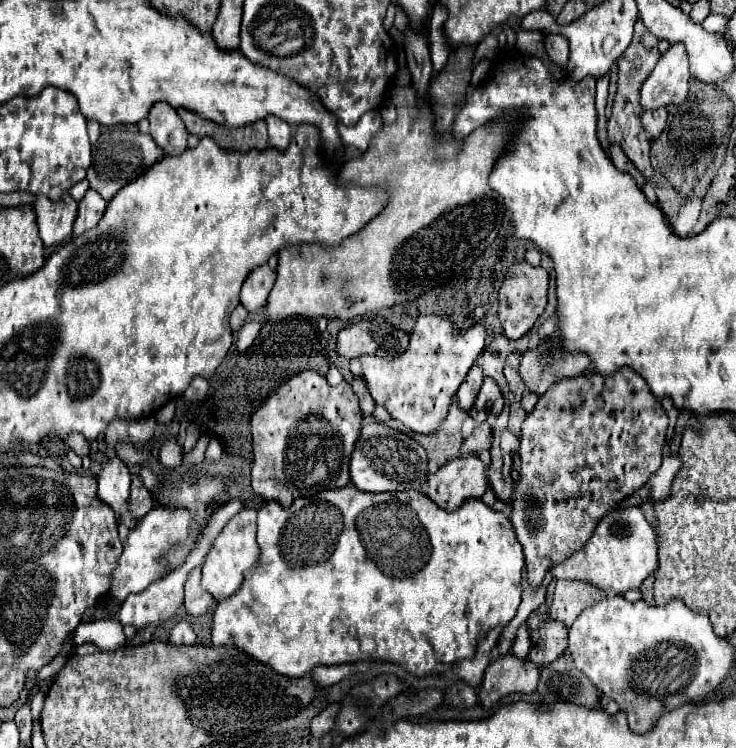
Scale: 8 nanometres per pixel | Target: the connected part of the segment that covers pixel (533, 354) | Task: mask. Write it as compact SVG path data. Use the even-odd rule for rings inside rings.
M553 336L525 352L519 362L519 376L537 396L563 378L573 378L589 368L589 356L567 354L561 350L561 338Z

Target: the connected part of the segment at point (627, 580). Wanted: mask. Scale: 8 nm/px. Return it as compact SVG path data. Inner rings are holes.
M639 506L617 508L609 512L595 528L591 540L581 554L573 554L569 560L557 564L553 578L581 580L597 586L607 594L623 594L631 588L639 588L643 580L657 568L657 534L645 520Z

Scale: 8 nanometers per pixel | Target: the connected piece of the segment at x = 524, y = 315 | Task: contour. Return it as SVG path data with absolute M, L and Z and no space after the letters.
M525 260L517 262L509 270L509 274L499 290L499 318L501 318L505 336L509 340L517 340L517 338L525 336L531 330L531 326L535 324L535 320L543 314L545 304L547 304L547 282L549 282L547 270L543 270L541 266L531 266Z

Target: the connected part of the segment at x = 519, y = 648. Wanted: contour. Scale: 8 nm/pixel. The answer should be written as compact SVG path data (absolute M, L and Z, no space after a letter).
M525 626L519 628L519 634L517 636L519 638L515 640L515 644L511 648L511 654L513 656L519 656L519 658L527 658L527 654L529 654L529 632L527 632L527 628Z

